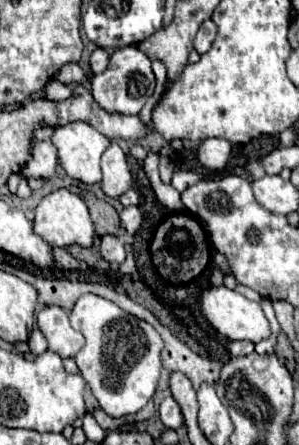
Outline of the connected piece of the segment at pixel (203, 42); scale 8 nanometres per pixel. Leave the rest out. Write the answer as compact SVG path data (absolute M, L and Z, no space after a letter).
M207 19L207 21L199 27L199 31L197 31L195 39L193 39L195 51L197 51L199 55L207 53L209 47L211 47L211 43L213 43L213 39L215 39L215 35L217 35L217 27L215 27L215 23L213 23L211 19Z

